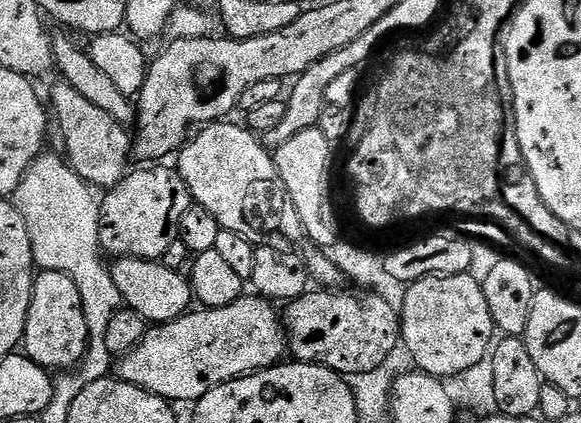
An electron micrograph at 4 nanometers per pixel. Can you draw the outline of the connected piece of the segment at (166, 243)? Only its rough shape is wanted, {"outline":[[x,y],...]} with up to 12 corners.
{"outline":[[165,164],[126,173],[100,199],[114,259],[159,260],[194,205]]}

